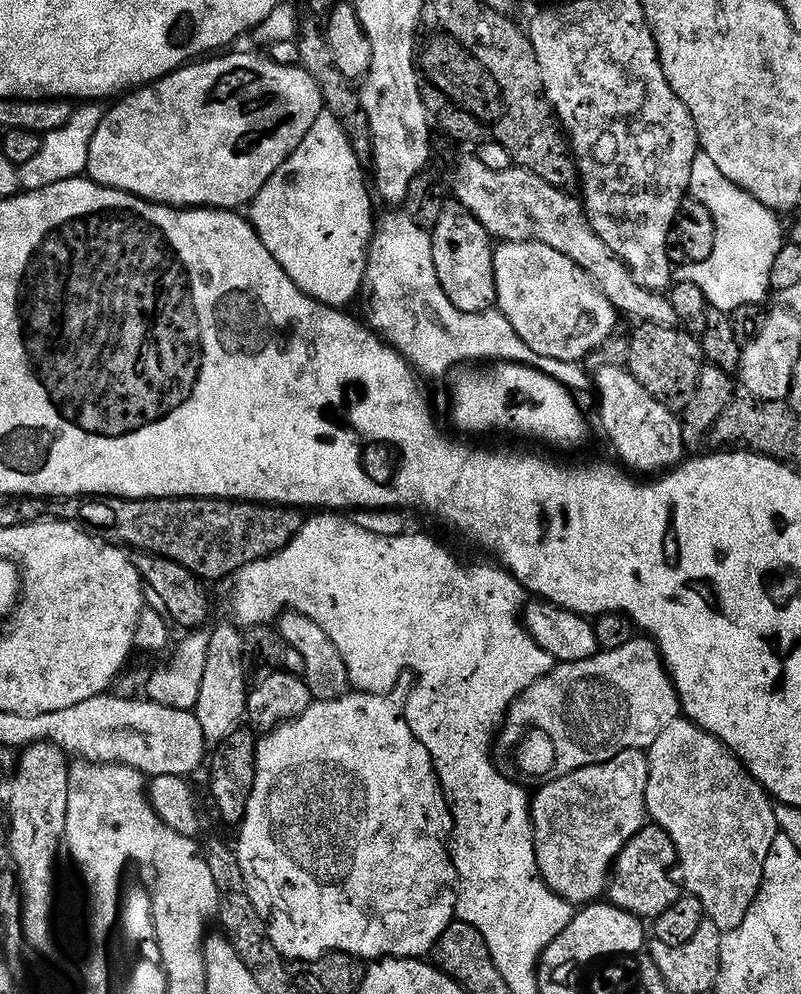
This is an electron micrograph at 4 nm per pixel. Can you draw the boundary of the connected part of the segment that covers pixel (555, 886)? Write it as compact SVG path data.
M628 748L622 754L582 770L574 770L557 780L543 785L537 796L530 800L532 832L536 843L536 861L540 876L548 883L548 889L573 906L587 906L605 895L610 883L610 873L616 859L622 854L626 842L646 827L649 819L646 806L648 785L648 758L643 751Z

